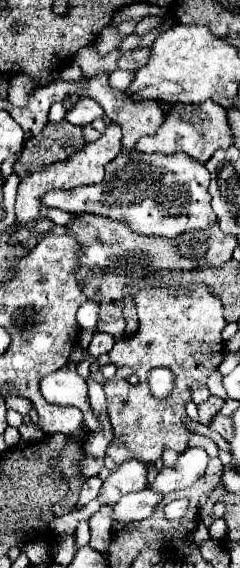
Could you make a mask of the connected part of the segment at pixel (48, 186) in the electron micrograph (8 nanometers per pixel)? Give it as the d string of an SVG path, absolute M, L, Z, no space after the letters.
M110 124L106 126L104 134L92 142L92 144L86 144L82 150L78 150L74 156L70 156L68 160L64 162L56 162L52 166L46 166L44 170L24 178L18 186L18 198L16 198L16 226L20 224L30 224L34 220L38 220L42 216L42 210L46 208L42 204L42 194L50 192L50 190L56 190L56 188L62 188L62 190L68 190L68 188L76 188L76 186L84 186L84 184L98 184L104 180L104 168L108 162L112 162L122 146L120 146L120 140L122 140L122 132L116 124Z

